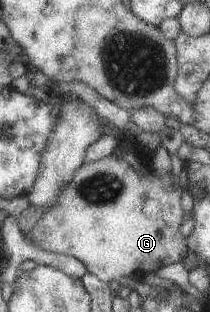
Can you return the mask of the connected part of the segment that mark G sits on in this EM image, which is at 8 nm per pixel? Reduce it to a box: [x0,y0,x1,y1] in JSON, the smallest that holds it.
[24,156,188,284]

